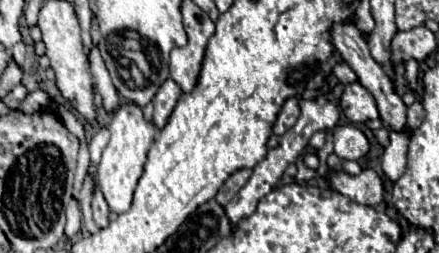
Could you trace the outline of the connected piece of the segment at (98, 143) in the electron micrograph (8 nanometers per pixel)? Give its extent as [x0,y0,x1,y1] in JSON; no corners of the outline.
[89,126,109,176]

